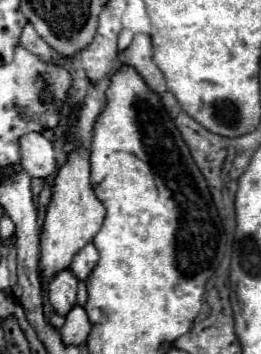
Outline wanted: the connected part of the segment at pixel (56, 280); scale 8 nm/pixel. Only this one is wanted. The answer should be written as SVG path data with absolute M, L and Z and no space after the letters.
M63 269L55 277L47 281L47 293L53 309L59 315L67 315L69 309L75 305L75 295L77 295L77 277L73 275L71 269Z

